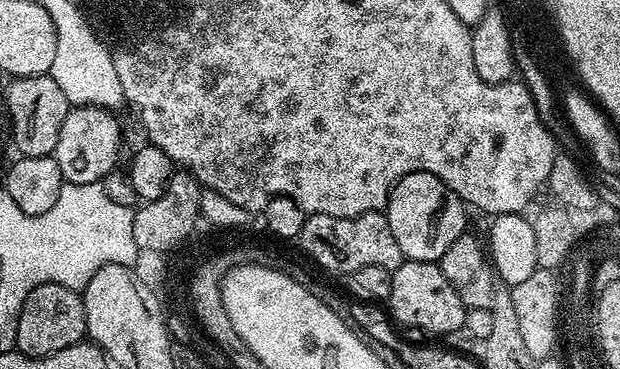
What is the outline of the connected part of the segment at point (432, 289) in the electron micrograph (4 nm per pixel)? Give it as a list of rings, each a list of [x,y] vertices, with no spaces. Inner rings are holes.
[[[406,260],[397,270],[391,272],[391,280],[393,289],[389,300],[389,315],[396,324],[404,323],[407,327],[416,327],[431,335],[451,335],[454,331],[464,330],[467,308],[461,297],[457,297],[453,285],[445,281],[445,273],[441,273],[438,263]]]

